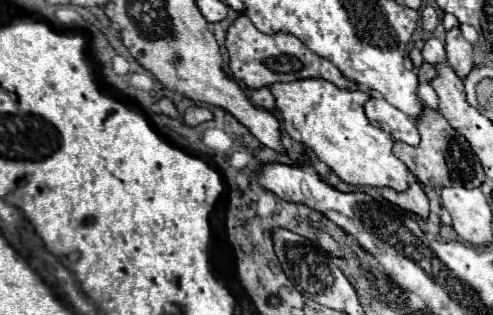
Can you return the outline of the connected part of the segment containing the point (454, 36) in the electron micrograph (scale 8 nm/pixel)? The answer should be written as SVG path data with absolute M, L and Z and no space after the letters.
M459 27L447 31L445 51L447 51L447 65L451 65L451 69L459 79L465 79L467 73L475 67L473 61L475 53L473 53L473 45L463 39Z

